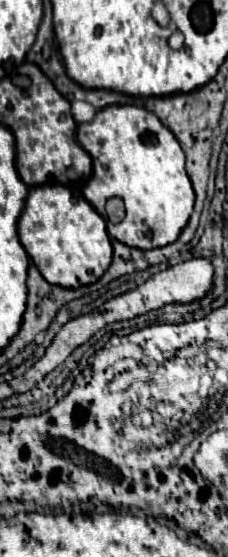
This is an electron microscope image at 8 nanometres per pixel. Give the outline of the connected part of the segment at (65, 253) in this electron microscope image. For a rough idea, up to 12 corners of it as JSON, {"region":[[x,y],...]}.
{"region":[[30,189],[18,237],[66,289],[112,261],[106,221],[80,189]]}

